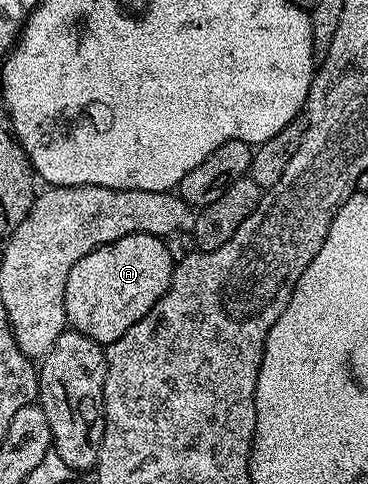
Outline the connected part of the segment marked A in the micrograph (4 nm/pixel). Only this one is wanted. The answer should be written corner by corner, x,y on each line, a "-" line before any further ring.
132,234
87,252
87,256
83,256
83,260
79,260
79,264
75,264
75,268
71,268
71,273
67,276
66,323
83,336
102,344
119,340
119,336
123,336
123,332
127,332
131,324
143,320
143,316
151,312
151,308
173,282
175,257
169,251
169,244
166,239
156,238
153,234

